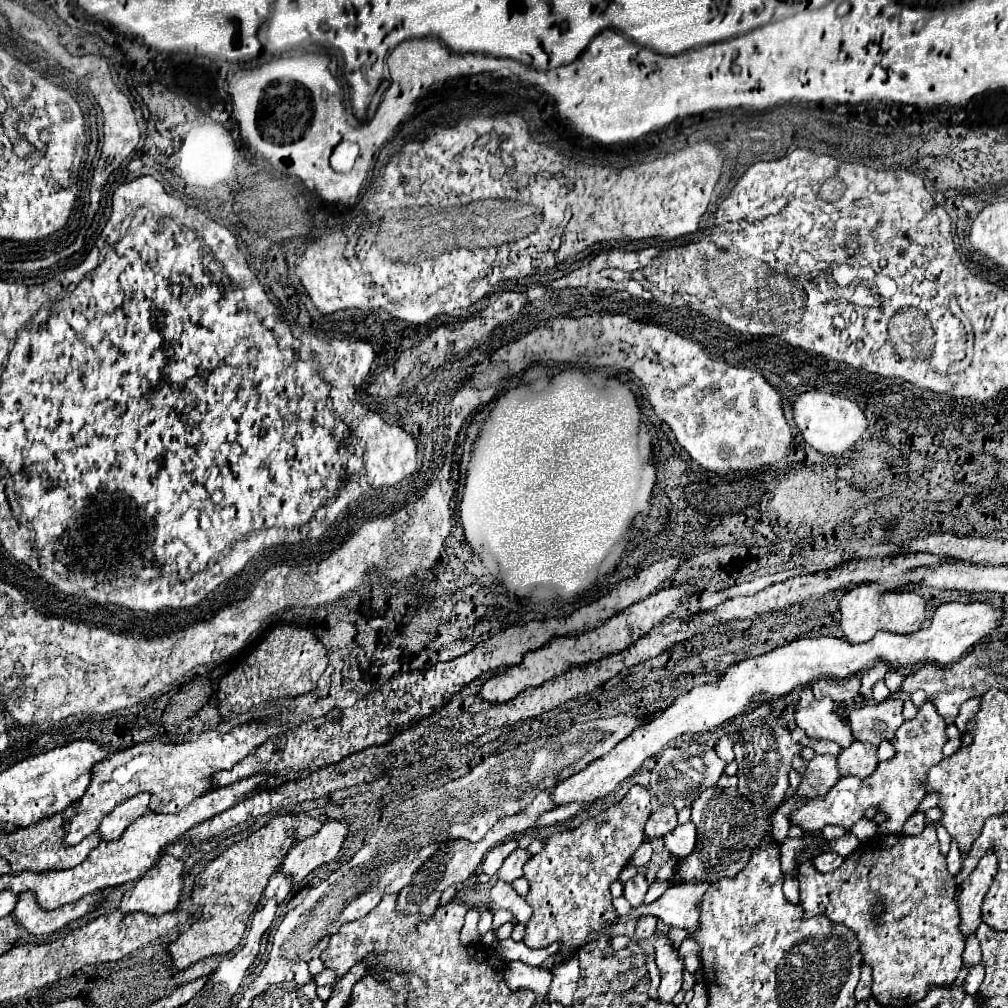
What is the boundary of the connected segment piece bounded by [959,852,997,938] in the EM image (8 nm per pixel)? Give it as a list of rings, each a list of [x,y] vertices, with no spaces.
[[[987,852],[979,866],[971,872],[967,880],[961,884],[961,894],[959,894],[959,930],[967,938],[969,934],[975,934],[979,924],[981,924],[981,902],[983,896],[987,894],[993,878],[997,874],[997,858],[993,852]]]

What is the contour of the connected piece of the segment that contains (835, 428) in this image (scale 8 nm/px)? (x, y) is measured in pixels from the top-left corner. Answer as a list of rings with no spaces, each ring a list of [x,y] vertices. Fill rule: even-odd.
[[[805,392],[793,402],[793,420],[807,444],[823,454],[843,454],[847,452],[867,430],[867,420],[863,410],[847,400],[829,392]]]

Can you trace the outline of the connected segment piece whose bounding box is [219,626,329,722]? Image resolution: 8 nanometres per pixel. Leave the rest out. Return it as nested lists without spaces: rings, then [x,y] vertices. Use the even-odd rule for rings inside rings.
[[[277,626],[219,682],[219,712],[229,722],[265,698],[307,694],[317,686],[327,664],[327,650],[311,630]]]

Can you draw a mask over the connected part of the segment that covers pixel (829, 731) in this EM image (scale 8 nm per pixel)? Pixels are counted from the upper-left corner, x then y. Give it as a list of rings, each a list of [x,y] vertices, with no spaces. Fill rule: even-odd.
[[[805,688],[795,704],[795,722],[809,738],[815,740],[833,740],[843,748],[853,744],[853,734],[849,726],[835,714],[837,704],[831,698],[817,700],[811,688]]]

